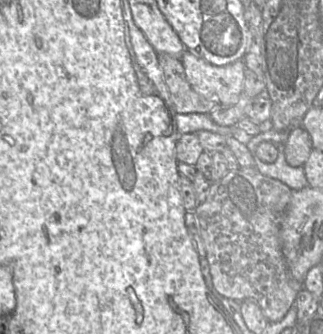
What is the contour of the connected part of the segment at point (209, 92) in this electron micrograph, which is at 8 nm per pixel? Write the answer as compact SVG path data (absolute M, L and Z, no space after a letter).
M186 50L180 61L193 90L206 99L229 104L242 94L245 78L243 60L215 66Z

